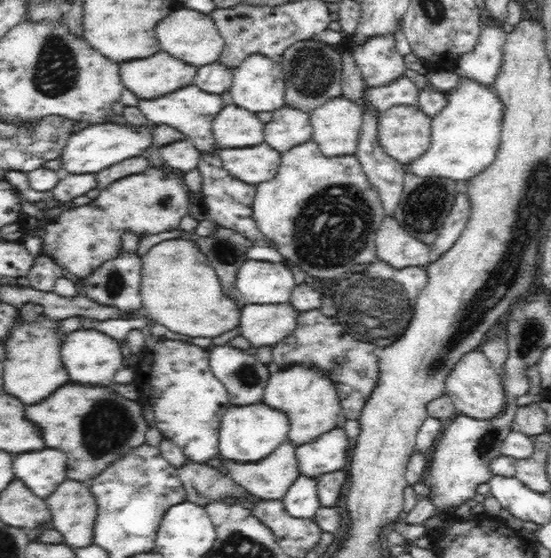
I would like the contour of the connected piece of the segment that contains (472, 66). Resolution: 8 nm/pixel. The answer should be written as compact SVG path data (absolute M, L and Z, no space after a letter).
M489 16L486 25L481 27L475 48L467 54L461 54L451 69L459 77L469 77L481 85L492 86L500 73L506 33L505 26L497 25L495 19Z

